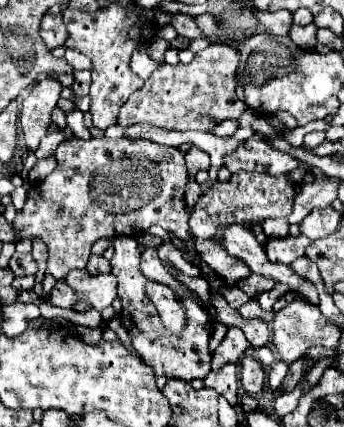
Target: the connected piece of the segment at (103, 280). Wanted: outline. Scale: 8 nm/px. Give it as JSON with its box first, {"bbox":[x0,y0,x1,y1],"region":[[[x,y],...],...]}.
{"bbox":[85,273,117,309],"region":[[[101,273],[101,275],[93,275],[93,283],[97,285],[95,293],[87,293],[85,301],[91,303],[93,309],[109,307],[117,297],[117,277],[113,273]]]}

